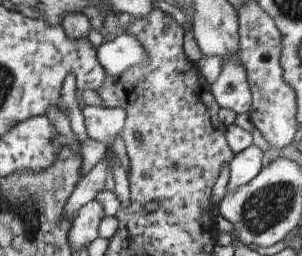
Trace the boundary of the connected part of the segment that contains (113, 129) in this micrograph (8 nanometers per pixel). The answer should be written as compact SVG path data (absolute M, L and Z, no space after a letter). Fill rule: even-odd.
M86 105L83 109L86 133L89 138L105 144L112 150L112 141L122 133L127 119L125 108Z

